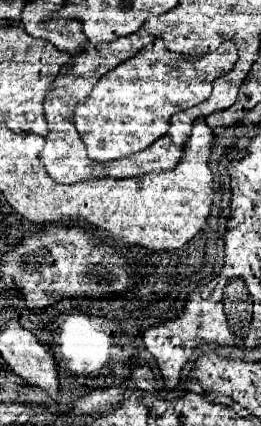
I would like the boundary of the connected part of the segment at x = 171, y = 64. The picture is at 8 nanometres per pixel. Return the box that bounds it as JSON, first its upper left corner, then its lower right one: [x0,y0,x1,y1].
[74,38,238,162]

